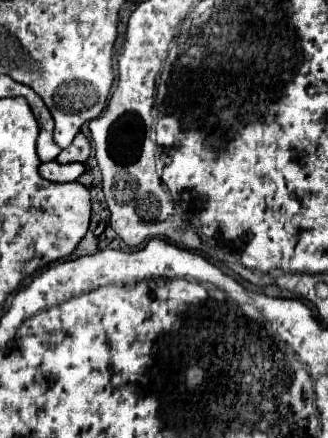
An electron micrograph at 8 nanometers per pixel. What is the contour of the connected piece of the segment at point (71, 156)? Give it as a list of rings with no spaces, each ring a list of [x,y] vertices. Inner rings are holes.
[[[78,133],[74,137],[74,141],[70,143],[70,147],[62,149],[62,153],[56,157],[58,163],[72,163],[72,161],[80,161],[84,163],[90,155],[90,141],[86,139],[84,133]]]

